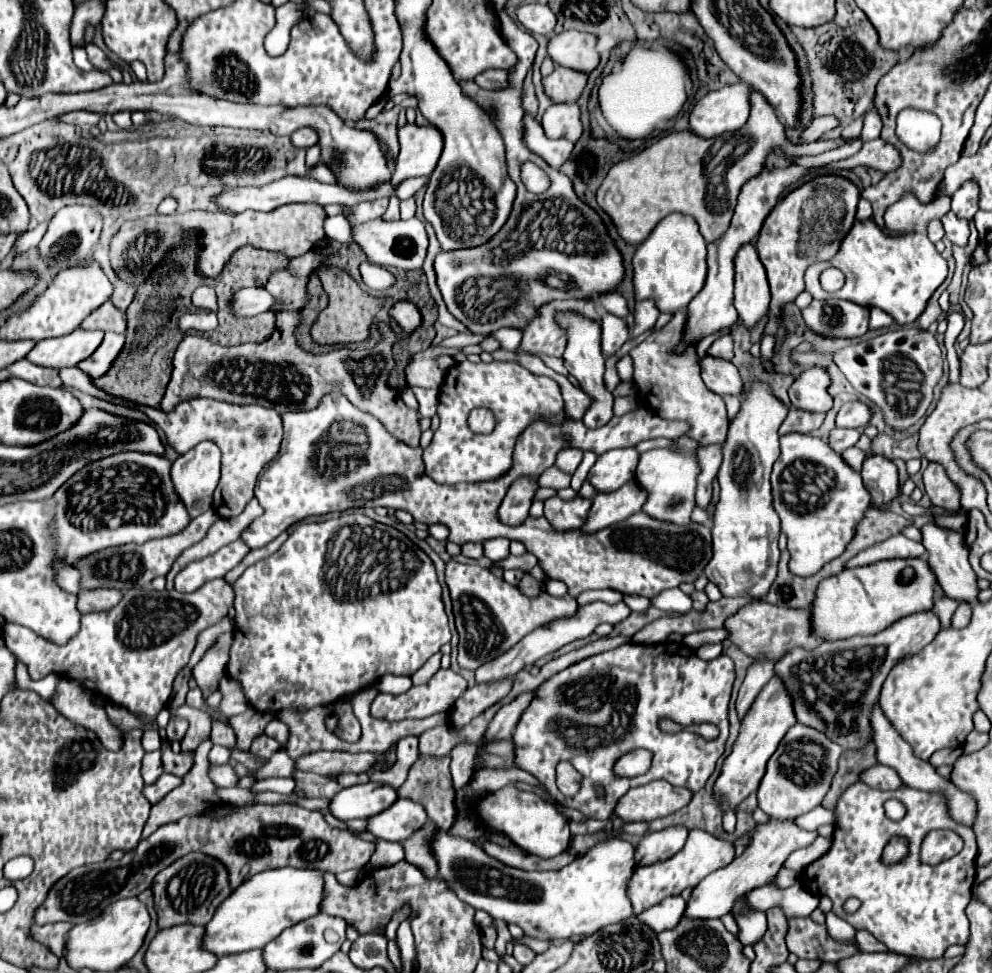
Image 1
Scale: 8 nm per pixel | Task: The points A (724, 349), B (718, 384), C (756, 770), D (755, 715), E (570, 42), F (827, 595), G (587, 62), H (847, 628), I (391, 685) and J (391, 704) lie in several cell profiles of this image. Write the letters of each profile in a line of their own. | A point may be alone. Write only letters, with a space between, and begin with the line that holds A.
A
B
C D
E G
F H
I
J

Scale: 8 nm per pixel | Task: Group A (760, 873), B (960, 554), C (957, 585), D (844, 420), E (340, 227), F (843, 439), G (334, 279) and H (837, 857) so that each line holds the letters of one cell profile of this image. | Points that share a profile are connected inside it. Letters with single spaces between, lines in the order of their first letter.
A
B C
D
E
F
G
H

